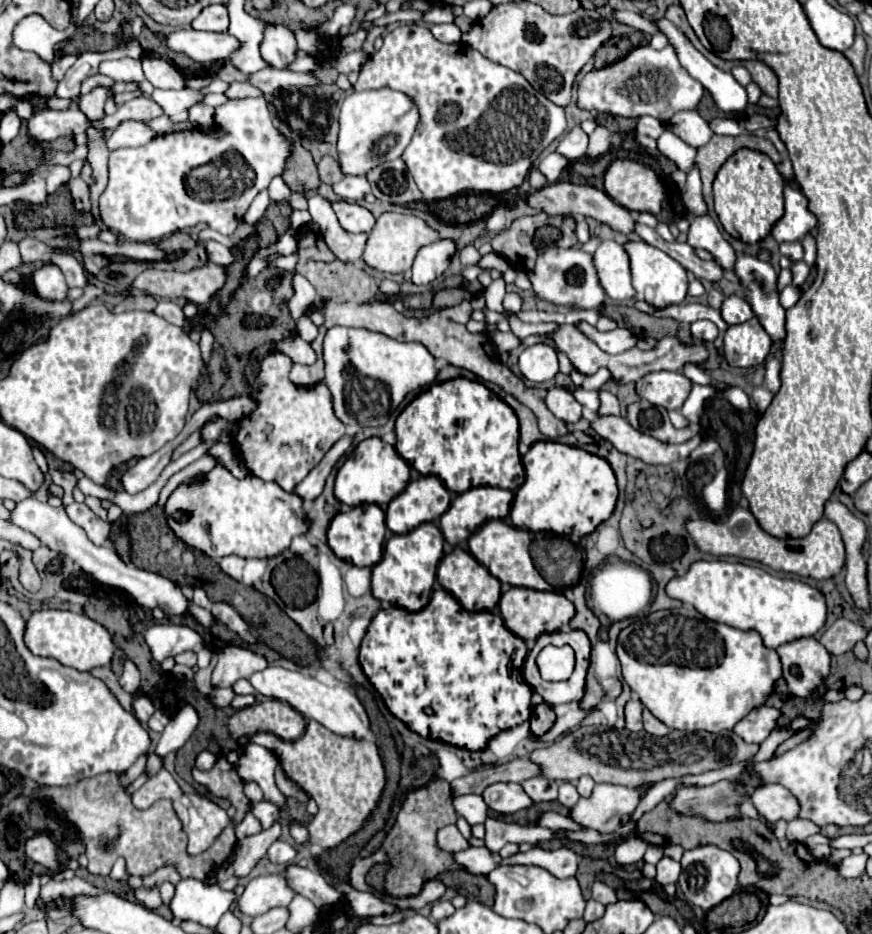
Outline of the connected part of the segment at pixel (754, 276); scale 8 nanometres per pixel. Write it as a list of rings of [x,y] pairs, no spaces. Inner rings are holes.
[[[736,255],[736,273],[750,293],[750,305],[772,341],[784,339],[784,309],[778,301],[776,271],[768,261]]]

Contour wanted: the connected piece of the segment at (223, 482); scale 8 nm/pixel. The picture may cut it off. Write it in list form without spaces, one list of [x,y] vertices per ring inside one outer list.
[[[216,465],[196,483],[182,483],[164,509],[176,537],[212,559],[226,555],[244,559],[276,557],[290,547],[296,535],[304,535],[312,527],[296,493],[286,493],[280,485],[266,483],[256,475],[236,479],[224,465]]]

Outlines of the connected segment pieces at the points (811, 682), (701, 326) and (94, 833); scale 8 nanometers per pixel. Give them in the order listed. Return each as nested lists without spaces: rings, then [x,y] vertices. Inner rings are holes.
[[[814,637],[784,643],[778,649],[782,659],[784,679],[792,697],[810,699],[830,673],[832,655]]]
[[[694,321],[690,331],[700,341],[714,341],[718,337],[718,327],[712,321]]]
[[[116,773],[96,775],[96,781],[92,777],[68,787],[46,787],[44,791],[32,791],[30,795],[50,797],[54,803],[58,803],[64,809],[66,817],[82,831],[82,839],[88,855],[88,871],[92,875],[108,875],[114,861],[122,855],[126,859],[126,871],[130,875],[146,877],[158,867],[166,863],[174,863],[182,877],[206,879],[208,871],[220,867],[234,853],[236,837],[234,837],[234,829],[228,827],[222,831],[220,839],[212,847],[208,847],[204,853],[194,857],[188,855],[186,851],[188,835],[184,833],[182,823],[172,809],[172,803],[168,799],[160,799],[146,811],[136,809],[130,797],[126,795],[126,791],[118,785]],[[114,837],[118,837],[118,841],[112,845],[112,851],[104,851],[102,843]]]

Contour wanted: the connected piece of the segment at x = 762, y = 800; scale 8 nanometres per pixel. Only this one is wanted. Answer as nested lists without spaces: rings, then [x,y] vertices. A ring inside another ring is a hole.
[[[762,785],[752,793],[752,803],[768,821],[798,819],[800,803],[782,785]]]

